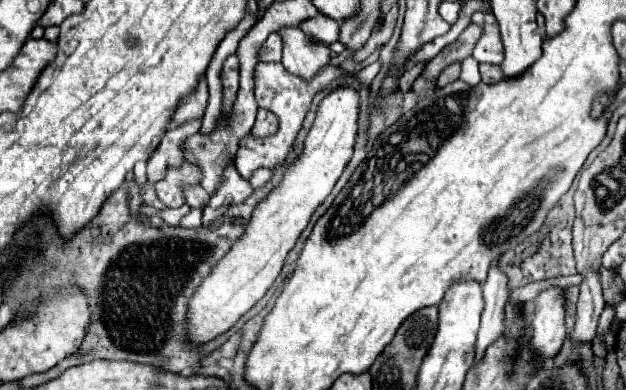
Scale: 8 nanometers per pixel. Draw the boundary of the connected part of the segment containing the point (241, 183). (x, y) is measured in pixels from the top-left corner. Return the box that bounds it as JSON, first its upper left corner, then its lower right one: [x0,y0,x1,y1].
[203,160,253,224]

